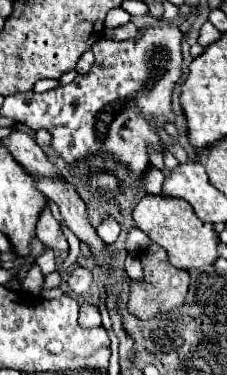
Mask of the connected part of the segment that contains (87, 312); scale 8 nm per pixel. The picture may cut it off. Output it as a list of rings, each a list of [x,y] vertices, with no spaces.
[[[81,304],[81,312],[79,312],[79,324],[83,328],[95,328],[101,324],[101,312],[95,304]]]

